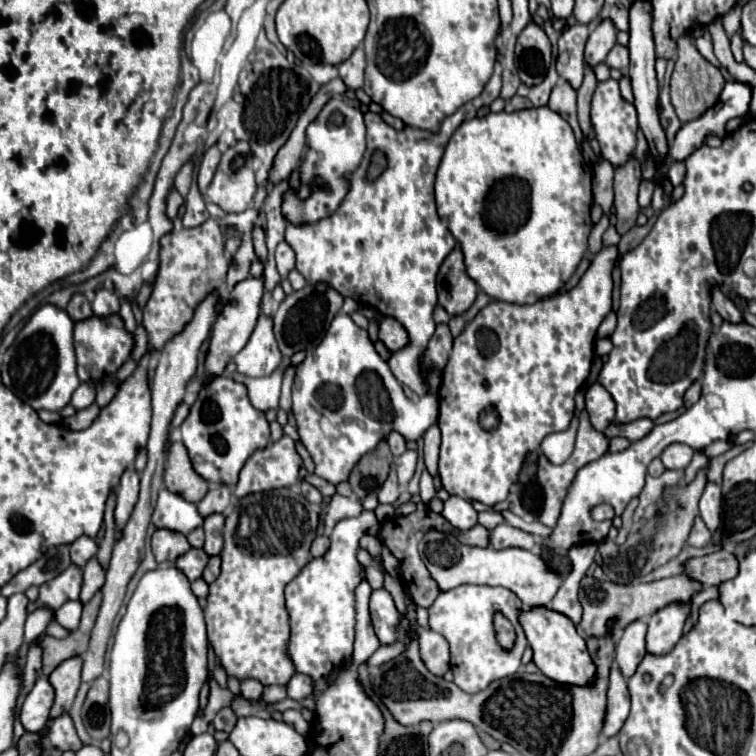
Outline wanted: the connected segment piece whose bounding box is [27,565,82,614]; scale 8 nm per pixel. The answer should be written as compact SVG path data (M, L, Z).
M70 565L64 573L60 573L60 577L40 587L40 597L36 603L30 603L27 606L27 613L32 613L38 607L48 607L56 611L66 601L78 599L80 589L82 589L82 569L78 565Z

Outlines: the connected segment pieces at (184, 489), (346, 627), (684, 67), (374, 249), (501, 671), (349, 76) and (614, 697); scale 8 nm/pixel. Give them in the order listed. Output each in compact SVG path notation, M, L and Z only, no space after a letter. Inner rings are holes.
M176 441L168 447L164 485L170 493L176 493L190 503L198 503L208 491L208 483L192 469L192 463L188 461L188 451L184 449L182 441Z
M362 511L354 519L342 519L332 535L330 549L322 559L312 559L300 573L286 585L286 609L290 613L290 647L288 653L296 665L296 671L312 677L316 683L332 667L340 667L350 661L354 645L354 591L360 583L360 563L356 551L360 549L360 537L378 523L372 511Z
M682 35L678 39L678 59L674 65L674 73L672 73L672 81L670 81L670 97L672 97L672 105L676 109L676 115L682 123L688 123L696 117L700 117L708 107L716 105L720 91L724 87L724 77L718 67L714 67L712 63L708 63L694 47L690 35Z
M496 63L484 91L454 115L446 117L440 133L428 133L416 127L396 131L380 115L366 112L366 155L362 165L348 175L350 189L338 211L306 227L286 225L286 241L296 253L296 269L308 283L326 281L344 297L352 297L380 315L394 317L406 329L408 343L392 353L388 363L394 377L420 397L428 393L426 371L420 369L420 359L436 327L432 319L436 307L436 275L444 257L456 245L456 239L436 213L436 169L452 133L464 121L474 119L480 107L488 107L500 95L500 85L502 65ZM374 151L384 151L388 165L378 179L366 181Z
M460 585L448 593L440 593L436 597L436 601L432 603L430 611L430 629L440 633L448 645L450 645L450 671L454 673L454 683L466 691L466 693L478 693L482 689L486 689L492 681L498 681L502 677L514 675L520 667L520 659L522 653L526 649L526 635L518 623L518 615L522 613L522 601L518 599L518 595L514 595L508 589L502 587L484 587L484 585ZM500 611L506 619L510 619L510 623L516 629L516 643L512 649L504 649L498 641L496 641L496 633L494 633L494 613Z
M362 45L350 55L350 59L346 59L344 63L340 63L340 79L344 81L344 85L352 91L360 89L364 85L364 69L366 69L366 57L364 57L364 49Z
M612 667L608 677L608 711L602 735L614 737L624 725L628 713L630 713L630 695L626 687L626 677L620 673L618 667Z

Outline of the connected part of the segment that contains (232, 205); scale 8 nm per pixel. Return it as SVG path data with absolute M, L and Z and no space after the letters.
M246 141L230 147L216 169L208 187L208 199L222 207L226 213L240 213L248 207L256 193L252 151Z

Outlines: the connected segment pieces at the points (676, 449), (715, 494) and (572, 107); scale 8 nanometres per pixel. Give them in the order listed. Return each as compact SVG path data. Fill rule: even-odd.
M672 443L662 451L660 459L666 469L684 469L692 461L692 455L694 455L692 447L684 443Z
M706 485L704 495L700 499L700 517L704 519L704 523L710 531L716 531L720 527L720 505L722 505L720 487Z
M558 81L558 85L552 89L548 109L558 113L560 117L564 117L572 125L576 141L582 143L584 135L582 135L582 131L578 127L578 121L576 121L576 91L566 81Z

